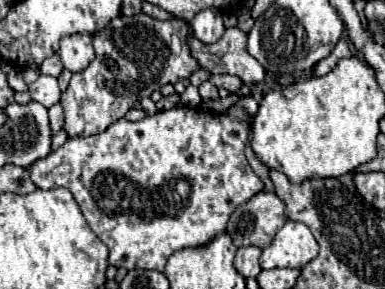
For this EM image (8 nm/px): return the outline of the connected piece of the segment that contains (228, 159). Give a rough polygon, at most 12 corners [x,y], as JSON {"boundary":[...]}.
{"boundary":[[174,107],[32,163],[110,263],[164,271],[264,189],[242,113]]}

